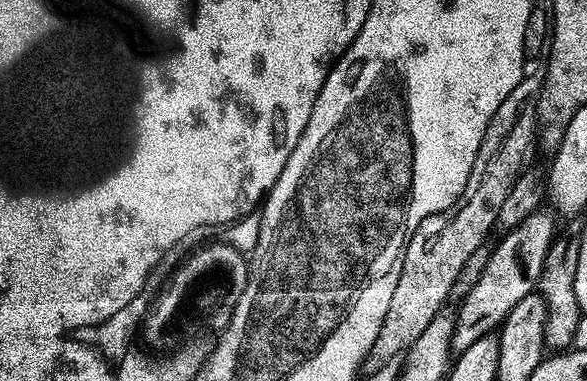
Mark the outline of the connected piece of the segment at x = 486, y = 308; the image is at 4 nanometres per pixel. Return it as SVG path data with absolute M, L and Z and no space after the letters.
M543 215L530 217L520 223L516 229L511 229L498 246L490 249L488 265L476 283L476 287L468 292L467 297L457 306L454 318L454 334L450 343L455 354L468 351L476 339L491 336L501 326L503 319L524 299L524 295L535 292L540 279L540 271L544 267L544 259L548 255L548 247L554 242L556 228Z

